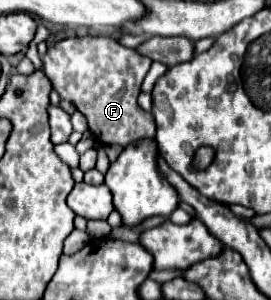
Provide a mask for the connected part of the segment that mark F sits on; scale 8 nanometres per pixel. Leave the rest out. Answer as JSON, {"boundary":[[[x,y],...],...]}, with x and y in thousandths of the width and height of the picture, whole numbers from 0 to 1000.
{"boundary":[[[258,123],[236,130],[221,143],[207,143],[192,163],[177,163],[177,177],[162,183],[162,243],[185,263],[192,290],[214,303],[214,317],[258,343],[273,343],[273,357],[317,390],[332,437],[347,443],[347,457],[362,463],[362,477],[376,483],[480,483],[509,463],[531,457],[568,457],[576,450],[576,417],[568,417],[568,390],[561,377],[539,377],[509,357],[502,323],[517,310],[517,283],[554,230],[554,197],[524,190],[517,177],[502,177],[494,163],[450,157],[428,130],[413,123]]]}

